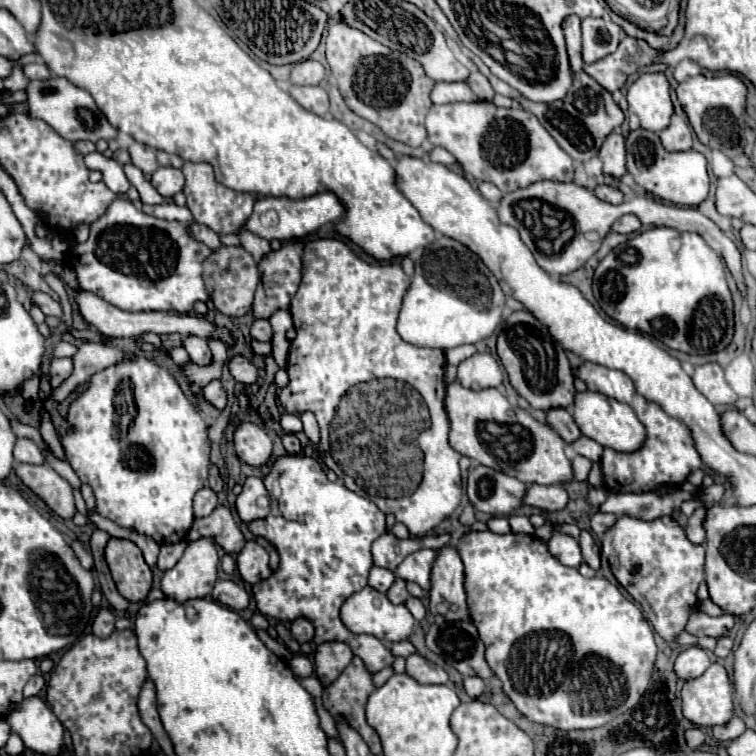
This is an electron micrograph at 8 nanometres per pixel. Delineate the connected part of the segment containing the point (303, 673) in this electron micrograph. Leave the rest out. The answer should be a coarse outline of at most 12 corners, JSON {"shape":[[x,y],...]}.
{"shape":[[294,655],[289,665],[298,678],[313,674],[305,655]]}

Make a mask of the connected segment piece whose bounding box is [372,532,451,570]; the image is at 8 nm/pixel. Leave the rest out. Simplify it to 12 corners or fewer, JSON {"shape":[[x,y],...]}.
{"shape":[[382,534],[374,546],[374,564],[396,570],[417,550],[440,549],[451,536],[425,536],[398,540]]}

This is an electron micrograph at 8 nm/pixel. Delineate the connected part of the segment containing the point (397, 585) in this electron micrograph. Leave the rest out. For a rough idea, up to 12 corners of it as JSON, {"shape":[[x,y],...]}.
{"shape":[[396,578],[388,590],[392,604],[406,604],[410,594],[406,582]]}

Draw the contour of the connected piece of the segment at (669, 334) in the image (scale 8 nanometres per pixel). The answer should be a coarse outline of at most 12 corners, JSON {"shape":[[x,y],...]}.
{"shape":[[650,228],[608,252],[594,298],[688,354],[734,334],[722,258]]}

